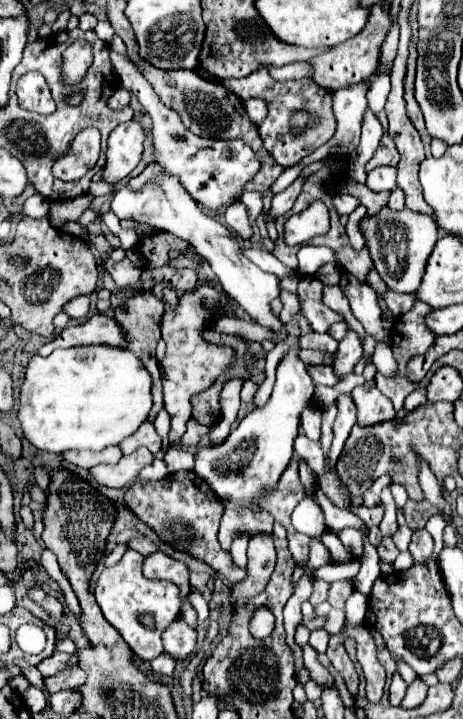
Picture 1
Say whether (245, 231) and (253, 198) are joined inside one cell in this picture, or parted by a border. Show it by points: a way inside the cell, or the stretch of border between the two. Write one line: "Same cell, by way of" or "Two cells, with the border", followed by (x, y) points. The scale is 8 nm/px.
Two cells, with the border (239, 200), (246, 206), (248, 212), (248, 219), (251, 221), (251, 224), (253, 225)

